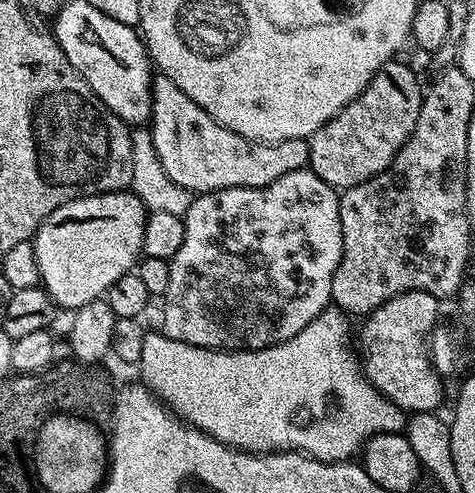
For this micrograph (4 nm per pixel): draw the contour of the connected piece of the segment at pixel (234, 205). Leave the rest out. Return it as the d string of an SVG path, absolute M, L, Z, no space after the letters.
M306 167L299 171L291 171L287 175L283 175L283 179L275 179L275 183L264 185L263 187L235 187L234 189L217 189L214 193L202 193L192 198L193 202L186 207L183 212L183 220L185 222L185 234L183 235L183 243L179 247L179 251L175 251L175 255L169 258L169 270L171 276L167 282L167 291L163 298L165 304L165 314L161 317L160 332L166 337L175 339L179 343L187 343L195 347L203 347L204 349L266 349L272 345L278 345L284 341L289 341L295 335L299 335L299 331L303 331L303 327L307 327L307 323L311 323L311 319L319 316L324 309L330 308L333 296L331 295L331 279L335 279L335 271L339 267L339 259L343 255L343 231L341 230L341 220L339 219L339 203L341 202L338 190L329 185L323 179L319 179L319 175L315 175L312 169Z

